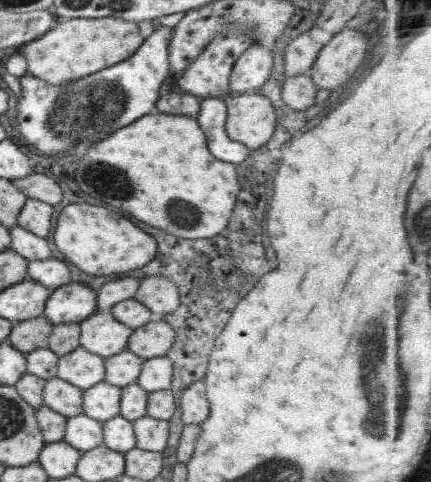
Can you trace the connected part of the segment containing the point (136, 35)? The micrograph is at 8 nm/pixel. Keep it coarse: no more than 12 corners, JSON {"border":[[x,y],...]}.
{"border":[[67,18],[19,48],[50,86],[128,59],[138,25]]}

